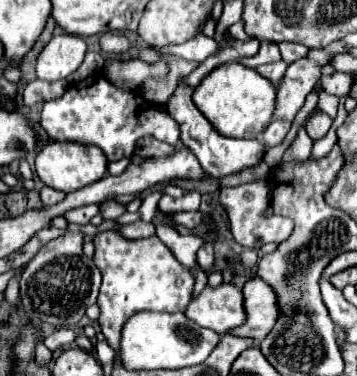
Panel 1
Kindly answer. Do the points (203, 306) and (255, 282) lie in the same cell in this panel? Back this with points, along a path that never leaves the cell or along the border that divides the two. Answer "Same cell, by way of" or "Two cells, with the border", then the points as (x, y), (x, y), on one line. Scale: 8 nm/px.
Two cells, with the border (230, 333), (230, 331), (233, 331), (235, 328), (241, 327), (248, 320), (248, 313), (245, 312), (244, 307), (244, 294), (242, 289)

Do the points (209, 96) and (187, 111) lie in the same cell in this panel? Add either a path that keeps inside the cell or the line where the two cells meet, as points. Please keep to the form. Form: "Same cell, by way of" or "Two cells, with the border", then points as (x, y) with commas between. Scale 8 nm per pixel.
Two cells, with the border (194, 87), (193, 102), (208, 117), (209, 122), (217, 129), (217, 132), (234, 139), (261, 138)

